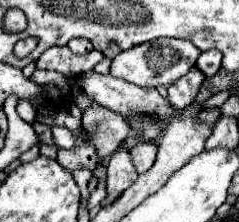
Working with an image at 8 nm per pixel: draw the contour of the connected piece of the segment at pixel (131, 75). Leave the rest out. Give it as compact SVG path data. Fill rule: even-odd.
M160 38L160 40L152 40L152 42L144 42L138 44L136 48L130 48L126 52L120 52L110 66L110 74L116 78L122 78L130 84L136 86L170 86L172 80L178 80L180 76L184 76L198 60L202 52L194 46L188 44L188 40L178 40L178 38Z

